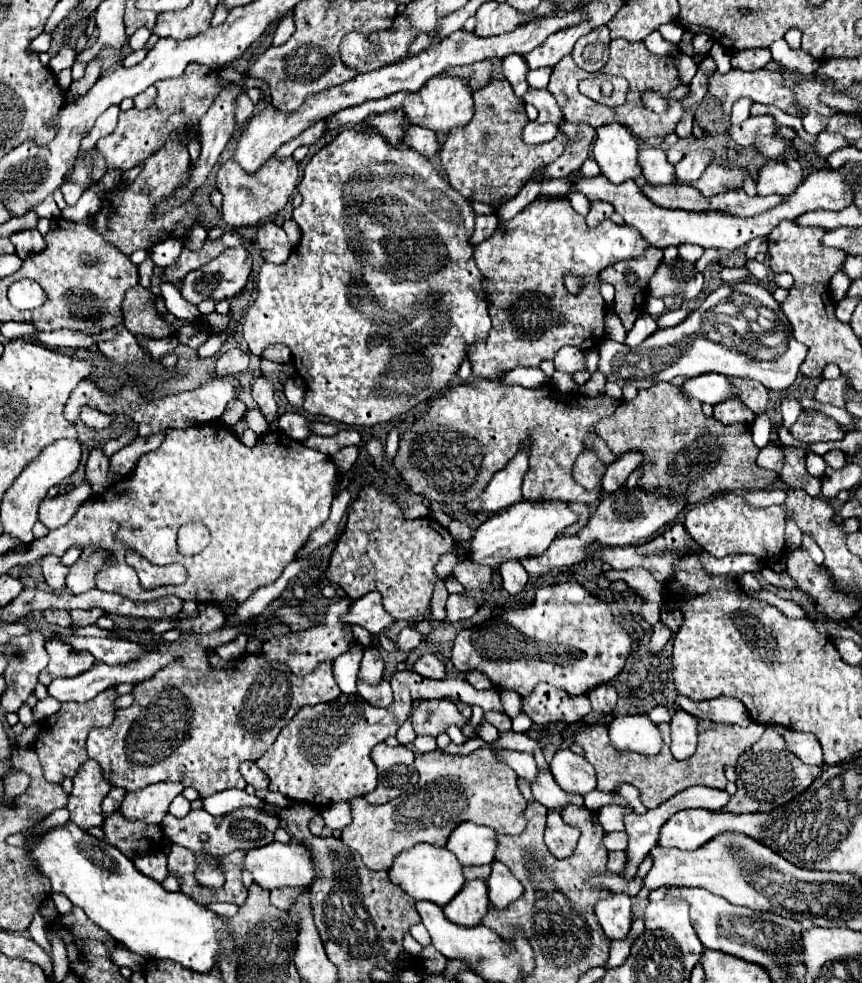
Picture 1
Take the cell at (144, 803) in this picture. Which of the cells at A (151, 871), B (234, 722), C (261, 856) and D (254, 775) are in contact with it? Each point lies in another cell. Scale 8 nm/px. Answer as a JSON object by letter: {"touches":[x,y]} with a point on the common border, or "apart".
{"A":"apart","B":{"touches":[157,782]},"C":"apart","D":"apart"}

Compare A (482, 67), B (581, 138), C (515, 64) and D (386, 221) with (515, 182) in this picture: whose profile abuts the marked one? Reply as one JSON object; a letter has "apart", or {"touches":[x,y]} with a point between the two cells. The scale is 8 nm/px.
{"A":{"touches":[483,86]},"B":{"touches":[560,155]},"C":{"touches":[512,88]},"D":{"touches":[457,192]}}

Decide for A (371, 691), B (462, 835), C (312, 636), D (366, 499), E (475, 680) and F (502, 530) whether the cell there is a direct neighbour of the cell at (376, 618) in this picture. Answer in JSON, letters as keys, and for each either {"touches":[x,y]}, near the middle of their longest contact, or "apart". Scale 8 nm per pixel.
{"A":"apart","B":"apart","C":{"touches":[344,614]},"D":{"touches":[381,601]},"E":"apart","F":"apart"}

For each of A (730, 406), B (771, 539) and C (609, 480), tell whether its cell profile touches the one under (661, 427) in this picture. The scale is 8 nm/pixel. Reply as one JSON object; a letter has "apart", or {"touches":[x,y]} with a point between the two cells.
{"A":{"touches":[729,423]},"B":{"touches":[713,497]},"C":{"touches":[630,451]}}

